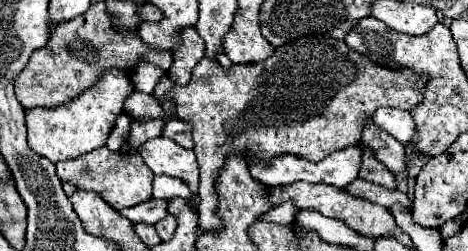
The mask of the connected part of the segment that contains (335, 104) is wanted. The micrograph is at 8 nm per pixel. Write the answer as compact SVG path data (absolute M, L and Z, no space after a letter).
M308 35L295 39L281 47L275 49L275 53L261 61L261 63L251 63L251 65L231 65L231 69L223 69L217 61L209 61L209 59L201 59L197 63L197 67L193 69L193 77L187 85L179 87L179 85L173 85L173 81L169 79L169 75L163 75L161 81L157 81L155 89L153 89L153 95L157 99L171 99L175 103L175 113L179 119L183 121L189 121L193 125L193 139L195 139L195 155L197 155L197 161L199 161L199 167L201 167L201 183L199 183L199 227L201 231L203 229L209 229L209 225L217 225L217 215L213 213L213 205L217 205L217 195L213 193L213 181L217 177L217 169L221 169L221 161L225 161L227 153L233 151L239 151L239 153L253 153L253 149L257 149L257 153L261 153L261 157L273 157L277 153L297 153L299 157L309 157L309 161L321 161L325 159L327 155L331 155L333 151L339 151L339 149L345 149L345 147L351 147L351 145L359 145L361 143L361 131L363 131L363 119L371 117L375 113L377 107L399 107L399 109L405 109L405 111L411 111L415 105L419 105L423 101L423 93L425 93L425 85L427 83L427 77L419 77L417 73L413 73L413 69L409 67L399 67L399 69L389 69L389 67L381 67L373 61L369 61L367 57L363 57L361 53L353 51L351 47L345 45L345 41L339 41L339 39L333 39L329 35Z

